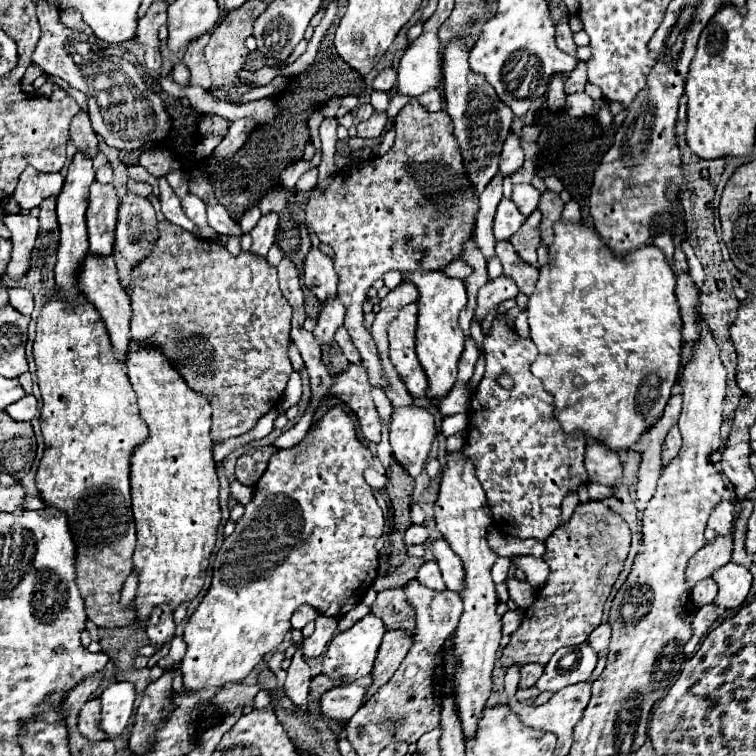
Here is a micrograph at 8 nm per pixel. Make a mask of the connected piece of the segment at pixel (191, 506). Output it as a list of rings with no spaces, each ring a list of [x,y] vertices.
[[[131,342],[125,358],[127,376],[139,398],[141,418],[149,426],[149,438],[139,444],[131,456],[131,498],[137,532],[133,566],[139,574],[135,604],[139,614],[137,624],[145,624],[157,604],[171,604],[177,608],[181,602],[191,602],[201,592],[209,556],[215,548],[217,526],[221,522],[221,508],[217,498],[219,480],[213,462],[213,442],[209,436],[211,406],[205,396],[187,386],[183,376],[171,368],[171,362],[163,352],[159,352],[159,348]]]

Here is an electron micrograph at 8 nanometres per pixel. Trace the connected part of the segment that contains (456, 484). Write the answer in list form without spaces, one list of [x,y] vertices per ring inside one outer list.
[[[459,452],[447,456],[447,466],[443,470],[439,498],[435,502],[435,522],[443,538],[449,542],[453,552],[461,558],[465,566],[465,590],[463,598],[463,616],[455,630],[455,652],[459,656],[457,674],[453,680],[453,694],[457,698],[457,710],[463,724],[465,738],[475,732],[479,716],[483,714],[485,702],[491,694],[491,670],[495,654],[501,640],[501,618],[495,608],[499,604],[495,582],[491,580],[491,568],[499,558],[487,544],[487,528],[493,524],[491,510],[485,500],[481,484],[475,480],[475,468],[471,460],[463,458]]]

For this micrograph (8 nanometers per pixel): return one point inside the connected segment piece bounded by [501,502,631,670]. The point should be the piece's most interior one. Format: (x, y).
(586, 555)

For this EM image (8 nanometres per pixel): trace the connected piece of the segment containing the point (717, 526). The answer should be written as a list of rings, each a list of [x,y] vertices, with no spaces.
[[[727,494],[721,500],[721,504],[715,508],[715,512],[711,512],[711,516],[709,516],[705,528],[705,540],[711,542],[711,540],[715,540],[717,534],[727,534],[733,528],[733,514],[735,514],[735,508],[731,502],[731,496]]]

